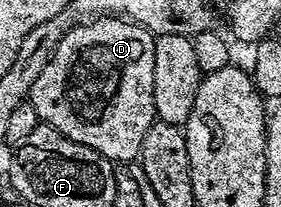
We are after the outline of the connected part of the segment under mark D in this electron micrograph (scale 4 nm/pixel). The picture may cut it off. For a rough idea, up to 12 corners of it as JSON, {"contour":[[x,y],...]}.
{"contour":[[76,25],[28,100],[45,125],[132,163],[156,120],[155,35]]}

